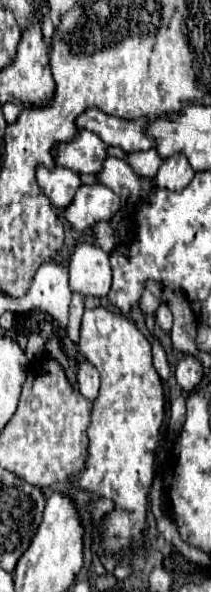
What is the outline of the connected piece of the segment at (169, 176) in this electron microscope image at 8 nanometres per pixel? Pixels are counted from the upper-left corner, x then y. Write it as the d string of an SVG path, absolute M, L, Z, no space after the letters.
M175 153L159 167L155 175L155 185L165 187L169 191L183 191L191 183L193 175L195 171L189 165L187 157L183 153Z

